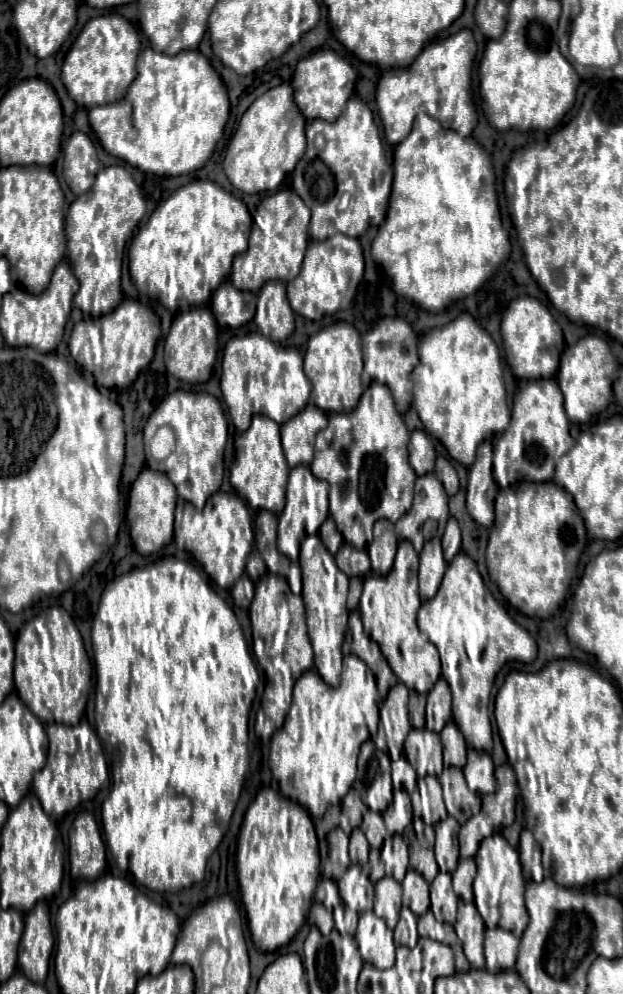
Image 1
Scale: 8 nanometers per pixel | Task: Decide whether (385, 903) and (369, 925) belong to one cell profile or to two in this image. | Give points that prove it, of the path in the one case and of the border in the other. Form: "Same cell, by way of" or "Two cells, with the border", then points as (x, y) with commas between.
Two cells, with the border (373, 911), (374, 914), (376, 914), (376, 916), (383, 918), (386, 921), (388, 928), (390, 928), (390, 930), (393, 931)

